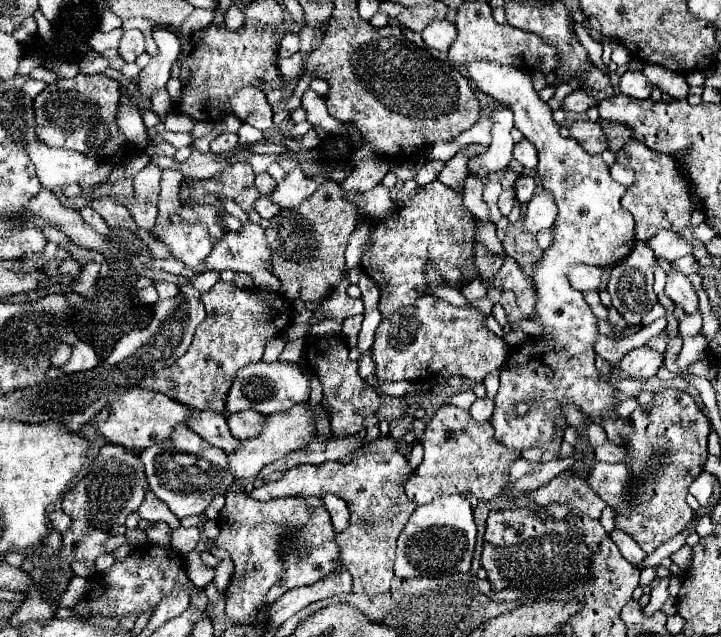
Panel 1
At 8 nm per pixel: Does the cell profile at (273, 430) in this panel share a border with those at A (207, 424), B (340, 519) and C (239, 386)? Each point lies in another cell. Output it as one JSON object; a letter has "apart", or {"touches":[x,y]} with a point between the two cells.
{"A":{"touches":[234,449]},"B":"apart","C":{"touches":[288,409]}}

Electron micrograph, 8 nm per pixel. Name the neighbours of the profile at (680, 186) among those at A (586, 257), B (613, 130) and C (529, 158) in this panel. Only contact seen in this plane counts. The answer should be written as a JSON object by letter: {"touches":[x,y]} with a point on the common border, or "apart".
{"A":{"touches":[623,206]},"B":{"touches":[623,146]},"C":"apart"}

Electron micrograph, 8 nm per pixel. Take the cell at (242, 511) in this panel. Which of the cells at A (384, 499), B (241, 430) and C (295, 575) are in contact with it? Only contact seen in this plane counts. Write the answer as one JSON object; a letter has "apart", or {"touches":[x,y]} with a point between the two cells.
{"A":{"touches":[273,498]},"B":"apart","C":{"touches":[280,557]}}

